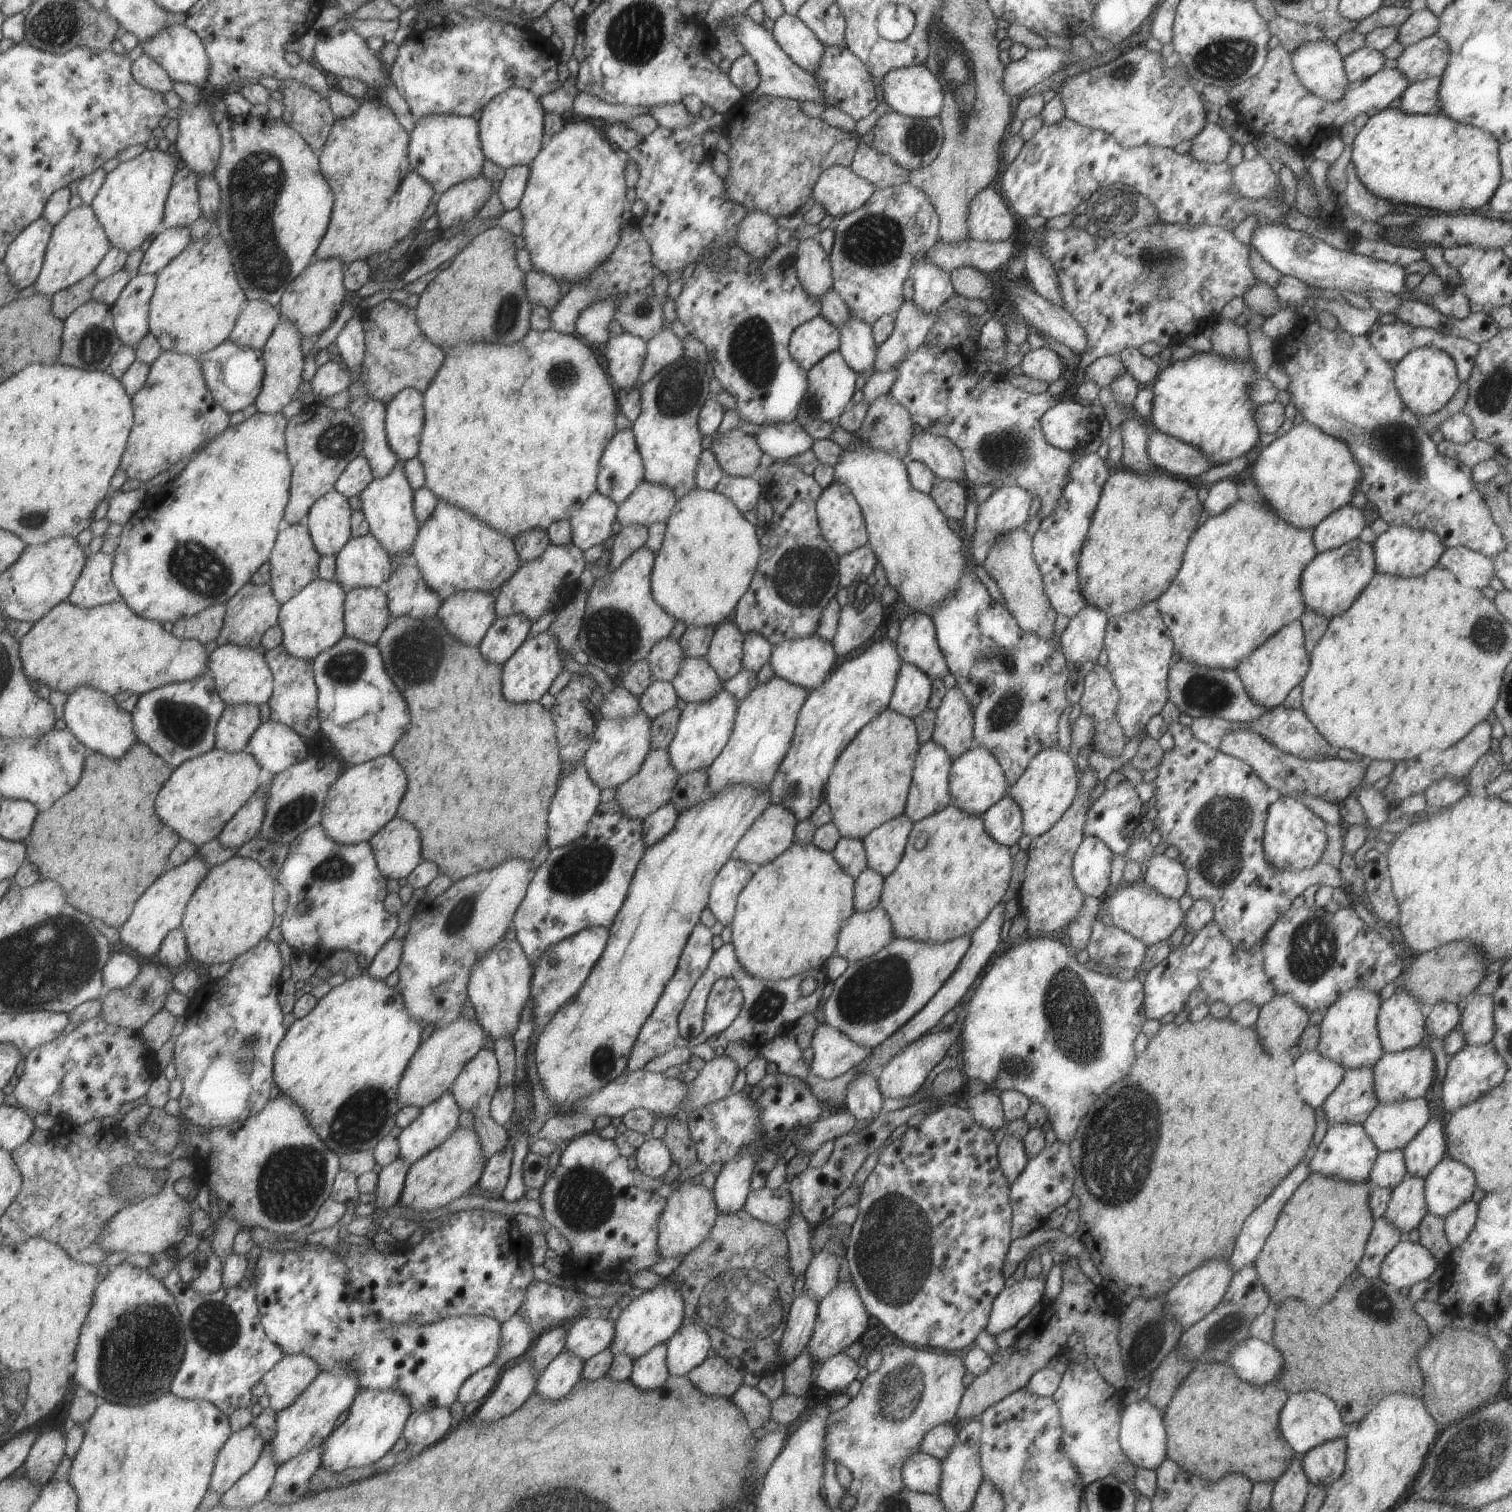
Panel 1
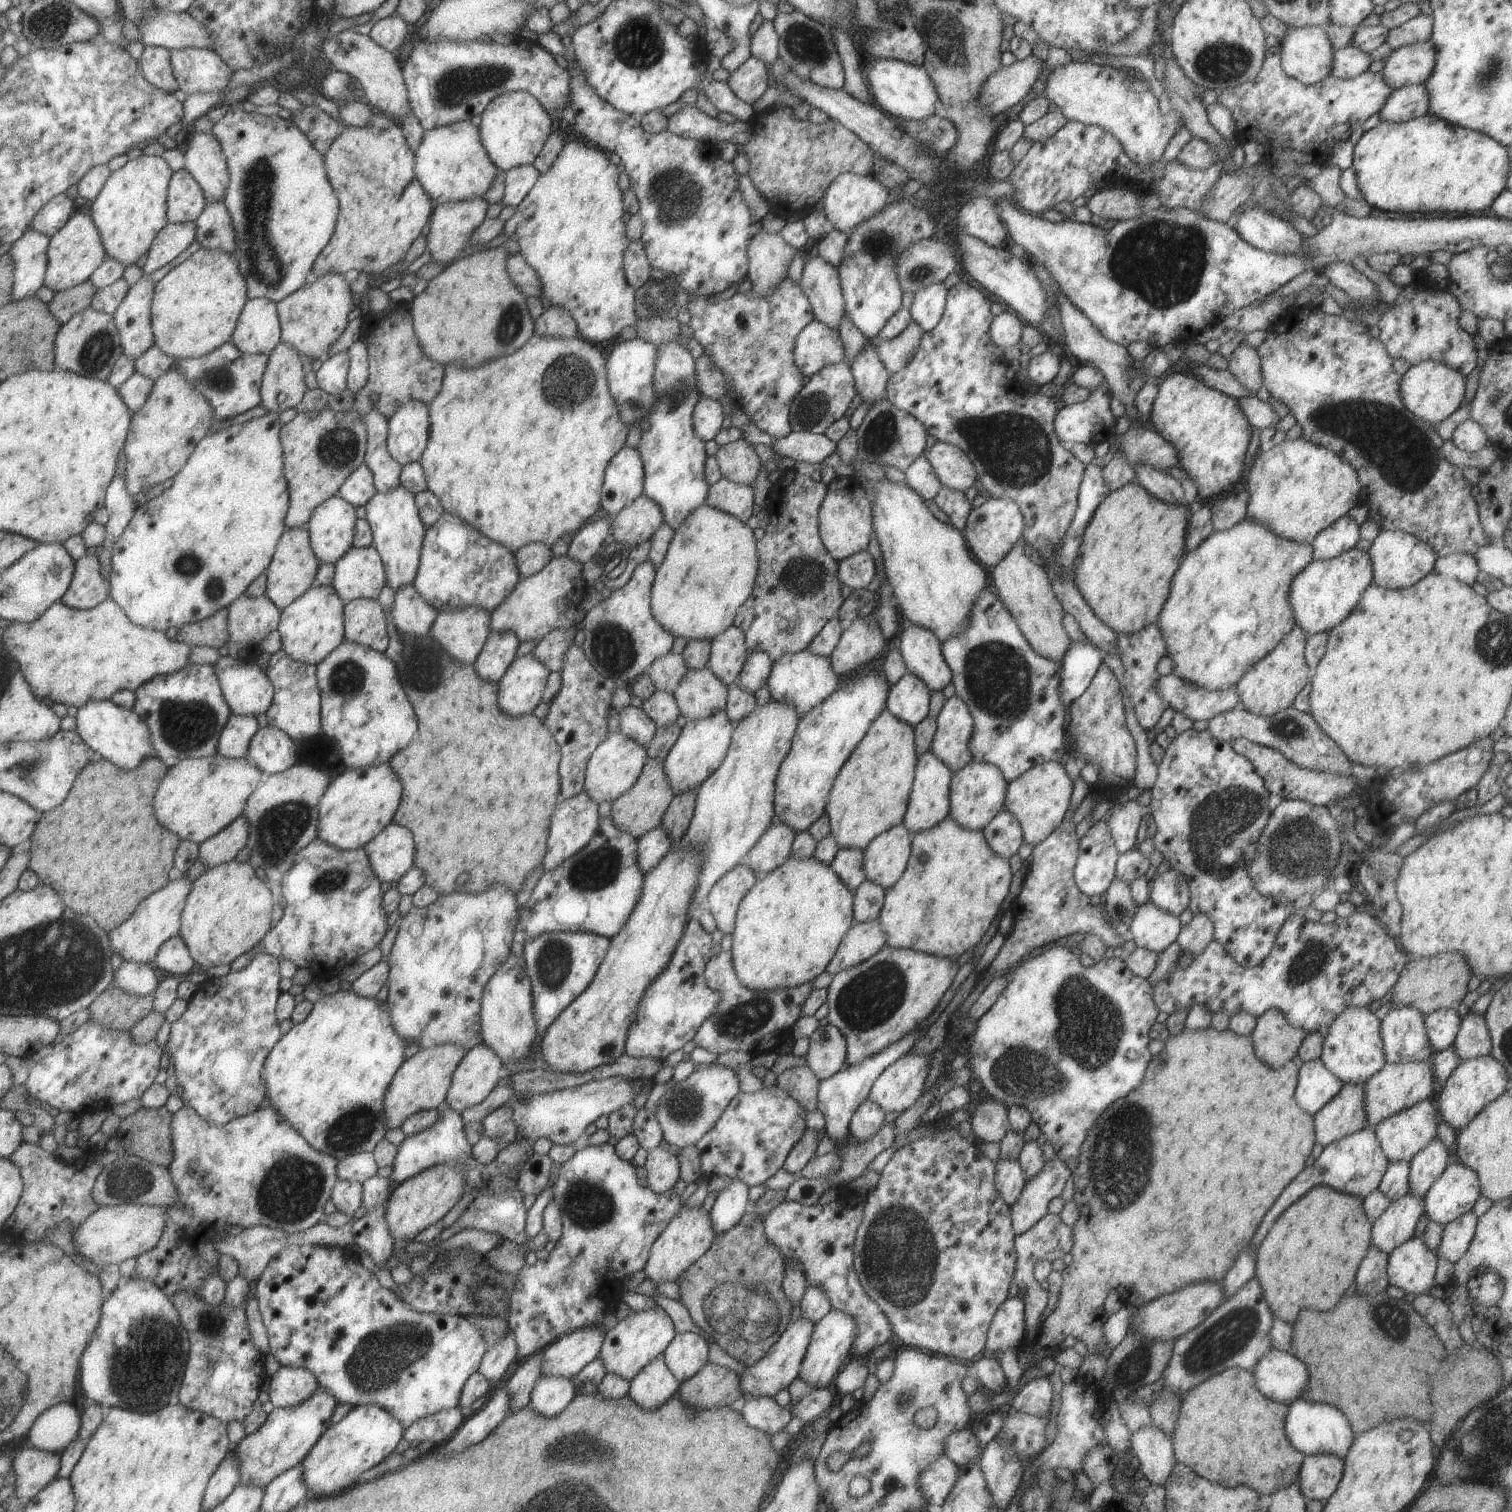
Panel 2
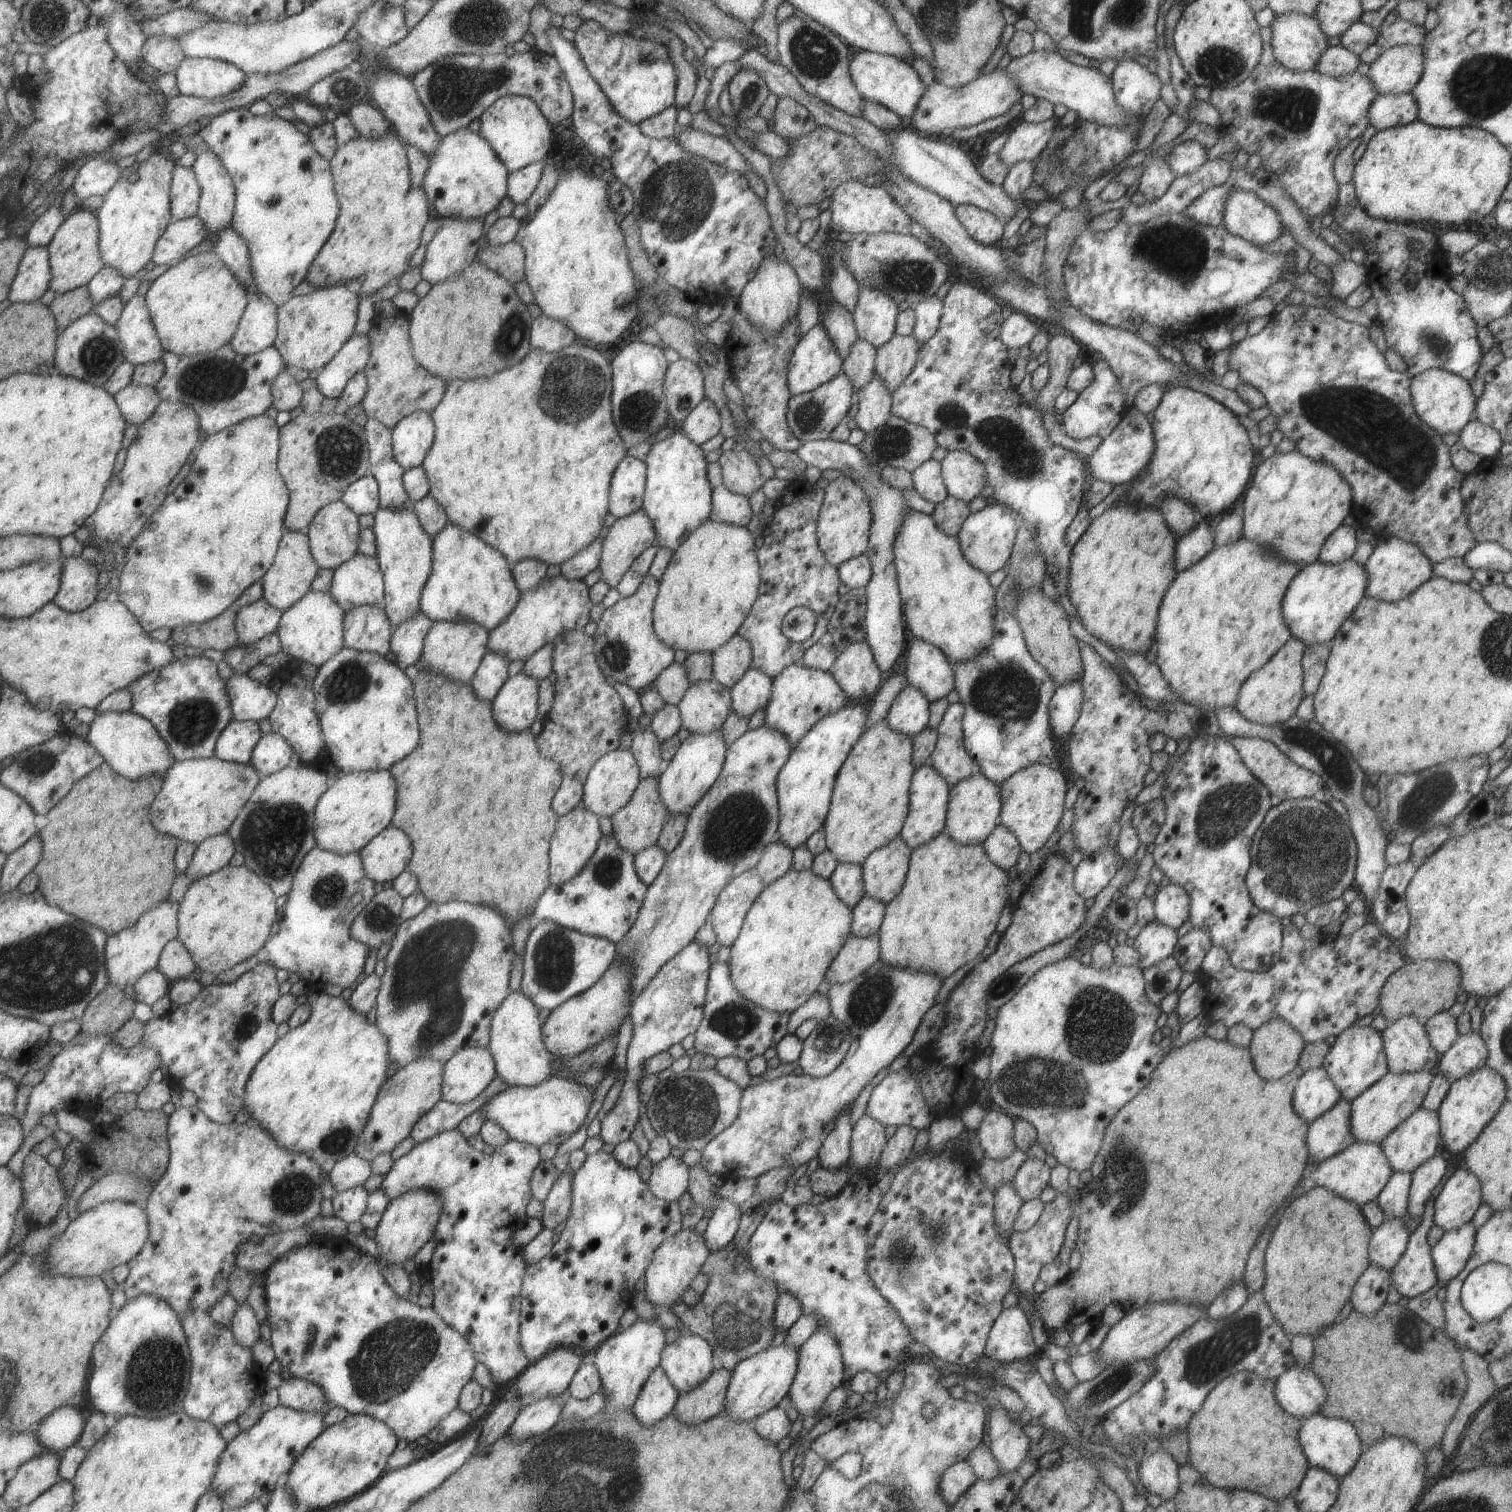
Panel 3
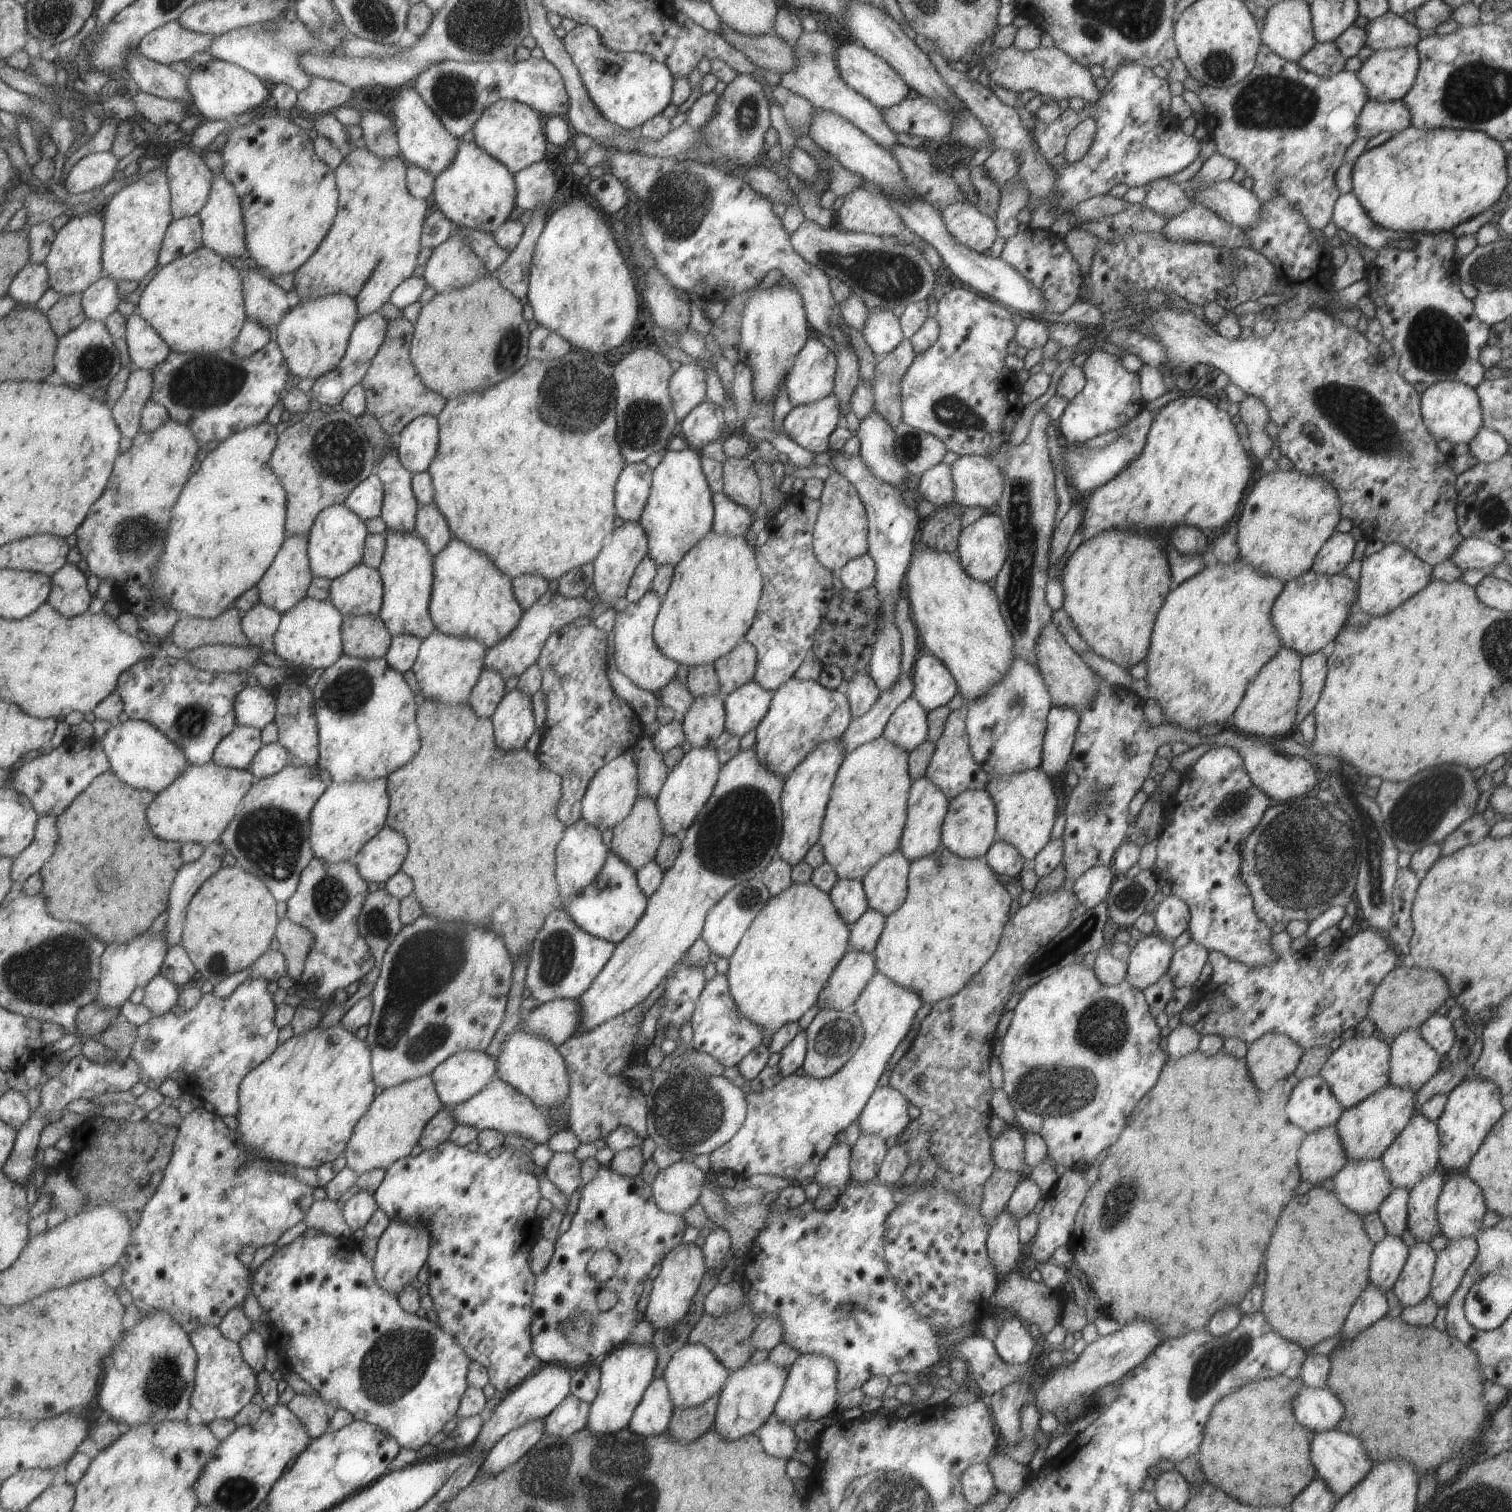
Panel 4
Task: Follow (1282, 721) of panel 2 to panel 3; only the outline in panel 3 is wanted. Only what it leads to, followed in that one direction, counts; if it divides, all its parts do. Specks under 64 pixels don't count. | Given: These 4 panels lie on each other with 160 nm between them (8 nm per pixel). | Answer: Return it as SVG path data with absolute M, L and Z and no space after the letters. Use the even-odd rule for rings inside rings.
M1233 706L1215 709L1217 722L1223 735L1258 738L1269 740L1295 764L1310 770L1322 778L1323 788L1327 790L1335 800L1340 800L1346 808L1347 823L1356 842L1356 867L1354 870L1355 886L1363 894L1366 905L1377 896L1379 881L1383 871L1387 868L1384 857L1388 838L1379 823L1375 810L1363 799L1363 790L1367 783L1367 775L1361 770L1357 761L1350 752L1337 742L1317 721L1305 722L1297 715L1289 717L1283 722L1274 725L1263 725L1245 720Z

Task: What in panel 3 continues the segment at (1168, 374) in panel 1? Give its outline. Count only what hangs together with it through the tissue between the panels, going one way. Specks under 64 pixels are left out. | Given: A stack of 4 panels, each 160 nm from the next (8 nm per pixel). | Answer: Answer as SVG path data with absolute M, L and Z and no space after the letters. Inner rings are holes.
M1171 385L1150 415L1154 451L1124 495L1112 504L1131 503L1159 508L1165 497L1186 502L1200 518L1229 511L1243 494L1251 470L1253 450L1237 415L1220 402L1181 385Z

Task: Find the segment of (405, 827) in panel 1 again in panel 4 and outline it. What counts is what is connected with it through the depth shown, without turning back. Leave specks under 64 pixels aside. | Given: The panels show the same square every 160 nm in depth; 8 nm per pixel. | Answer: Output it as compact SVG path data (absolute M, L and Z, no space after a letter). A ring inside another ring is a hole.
M384 826L361 847L351 862L363 880L379 884L400 870L407 851L401 833Z

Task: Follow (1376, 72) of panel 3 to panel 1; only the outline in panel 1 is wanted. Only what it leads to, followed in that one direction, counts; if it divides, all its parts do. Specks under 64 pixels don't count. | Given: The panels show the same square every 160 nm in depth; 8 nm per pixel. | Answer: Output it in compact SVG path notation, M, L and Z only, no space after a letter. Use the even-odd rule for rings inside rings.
M1436 34L1403 48L1396 58L1397 69L1410 83L1440 77L1449 58L1447 43Z

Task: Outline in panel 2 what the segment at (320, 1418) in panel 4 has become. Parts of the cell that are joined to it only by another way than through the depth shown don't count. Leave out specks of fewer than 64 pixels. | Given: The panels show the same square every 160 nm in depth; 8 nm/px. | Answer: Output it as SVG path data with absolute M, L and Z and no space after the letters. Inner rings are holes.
M293 1366L279 1368L270 1380L268 1394L275 1407L292 1407L301 1404L319 1388L312 1372Z

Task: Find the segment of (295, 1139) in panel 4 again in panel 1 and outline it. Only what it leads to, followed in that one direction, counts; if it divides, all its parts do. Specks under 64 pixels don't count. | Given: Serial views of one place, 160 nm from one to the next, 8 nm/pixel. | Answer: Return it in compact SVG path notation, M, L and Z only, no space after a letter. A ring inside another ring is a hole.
M367 974L350 979L346 978L342 984L331 987L329 992L315 1003L309 1014L302 1016L300 1019L295 1019L289 1026L287 1034L281 1039L274 1066L276 1084L280 1094L291 1097L300 1106L305 1118L309 1120L309 1124L314 1128L316 1135L326 1144L329 1150L338 1156L345 1154L347 1151L372 1151L381 1137L393 1128L394 1116L400 1109L400 1106L396 1103L397 1085L410 1056L419 1046L419 1036L421 1036L424 1026L418 1020L409 1018L401 993L394 987L390 988L385 985L384 981L369 977Z

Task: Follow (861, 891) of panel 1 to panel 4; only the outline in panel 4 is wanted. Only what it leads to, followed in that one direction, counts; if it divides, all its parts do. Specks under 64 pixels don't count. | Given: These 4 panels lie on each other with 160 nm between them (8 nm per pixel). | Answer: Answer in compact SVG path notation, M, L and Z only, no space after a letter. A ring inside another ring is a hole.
M865 910L850 926L849 947L857 952L873 954L884 922L885 917L880 912Z

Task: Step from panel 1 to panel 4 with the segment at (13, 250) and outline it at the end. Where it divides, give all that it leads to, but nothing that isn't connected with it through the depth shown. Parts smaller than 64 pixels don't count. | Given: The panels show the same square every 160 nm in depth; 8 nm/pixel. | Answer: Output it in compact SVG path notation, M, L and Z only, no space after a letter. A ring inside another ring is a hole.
M30 262L13 281L9 294L21 304L37 304L52 288L50 272L43 263Z

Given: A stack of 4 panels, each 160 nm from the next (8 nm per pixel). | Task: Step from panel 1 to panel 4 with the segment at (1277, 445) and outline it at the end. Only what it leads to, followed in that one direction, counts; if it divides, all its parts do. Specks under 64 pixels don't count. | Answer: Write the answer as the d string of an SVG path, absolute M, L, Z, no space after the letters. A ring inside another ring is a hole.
M1276 468L1255 482L1247 494L1239 520L1237 520L1236 545L1238 556L1258 573L1275 577L1283 584L1310 570L1314 556L1325 540L1335 531L1340 508L1336 492L1321 477L1304 475L1295 469L1282 471Z

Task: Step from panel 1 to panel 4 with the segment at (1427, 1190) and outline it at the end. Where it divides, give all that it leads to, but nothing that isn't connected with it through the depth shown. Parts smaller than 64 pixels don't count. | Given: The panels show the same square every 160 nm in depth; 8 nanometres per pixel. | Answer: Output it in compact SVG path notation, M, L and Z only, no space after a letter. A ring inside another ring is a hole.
M1451 1174L1436 1200L1440 1233L1450 1241L1477 1236L1486 1206L1481 1189L1467 1175Z

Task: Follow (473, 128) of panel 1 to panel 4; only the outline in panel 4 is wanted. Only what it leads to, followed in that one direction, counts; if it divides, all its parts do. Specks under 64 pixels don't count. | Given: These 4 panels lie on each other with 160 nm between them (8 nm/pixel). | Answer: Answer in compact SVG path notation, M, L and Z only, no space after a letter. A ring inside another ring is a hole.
M460 141L451 164L434 178L430 203L436 204L457 227L495 232L515 205L515 183L504 164L483 152L474 142Z

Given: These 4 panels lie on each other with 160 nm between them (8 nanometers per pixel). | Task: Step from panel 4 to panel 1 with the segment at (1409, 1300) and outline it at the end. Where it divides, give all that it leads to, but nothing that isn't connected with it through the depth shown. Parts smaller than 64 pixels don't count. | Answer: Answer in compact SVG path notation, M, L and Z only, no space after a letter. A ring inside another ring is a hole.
M1405 1237L1382 1258L1379 1279L1397 1290L1427 1279L1439 1264L1431 1253L1419 1243Z

